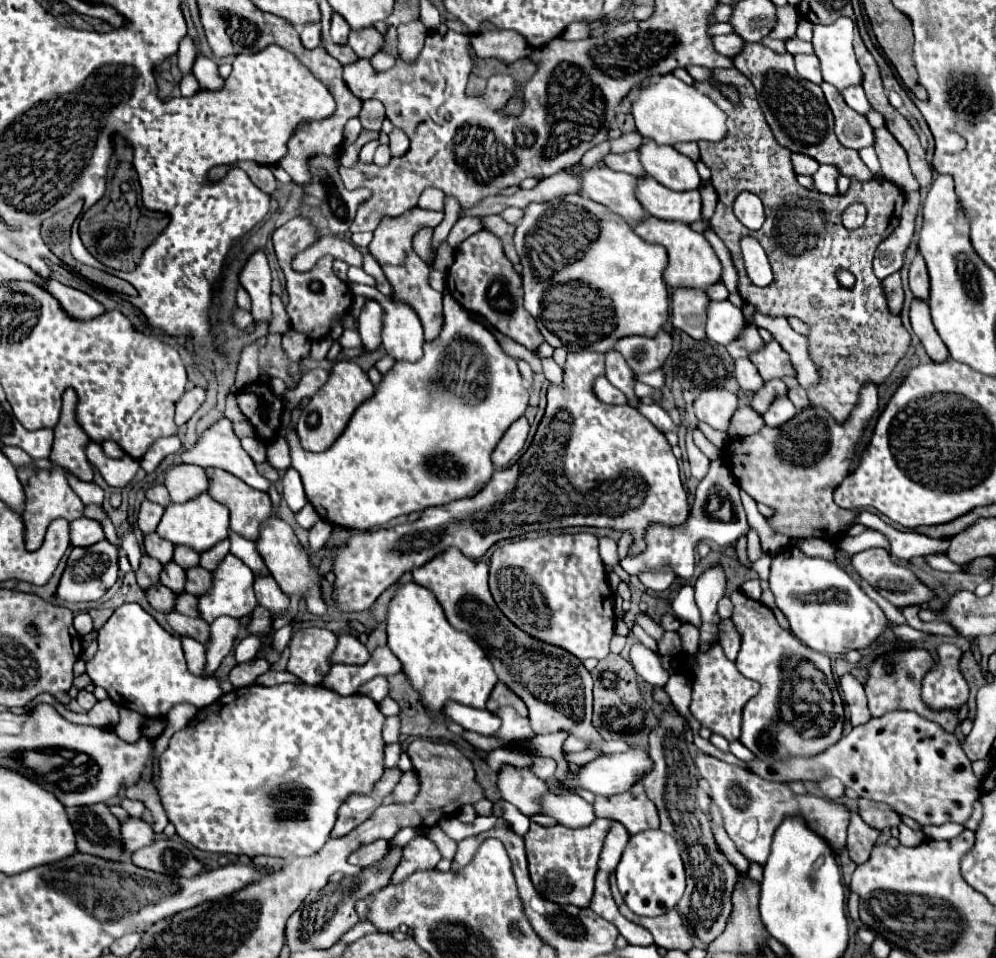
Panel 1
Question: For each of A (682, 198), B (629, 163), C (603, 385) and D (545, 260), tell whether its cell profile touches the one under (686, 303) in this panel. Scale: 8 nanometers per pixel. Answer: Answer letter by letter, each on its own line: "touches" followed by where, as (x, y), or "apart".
A: apart
B: apart
C: apart
D: touches (669, 304)

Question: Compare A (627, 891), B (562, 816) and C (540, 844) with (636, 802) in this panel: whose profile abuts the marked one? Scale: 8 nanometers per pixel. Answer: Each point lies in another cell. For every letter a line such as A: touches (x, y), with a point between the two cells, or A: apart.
A: touches (644, 830)
B: touches (593, 810)
C: touches (607, 817)

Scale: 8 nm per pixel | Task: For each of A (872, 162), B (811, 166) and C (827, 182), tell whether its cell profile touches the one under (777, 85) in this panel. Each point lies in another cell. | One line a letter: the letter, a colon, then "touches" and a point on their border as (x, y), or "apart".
A: touches (866, 164)
B: touches (808, 156)
C: touches (833, 164)

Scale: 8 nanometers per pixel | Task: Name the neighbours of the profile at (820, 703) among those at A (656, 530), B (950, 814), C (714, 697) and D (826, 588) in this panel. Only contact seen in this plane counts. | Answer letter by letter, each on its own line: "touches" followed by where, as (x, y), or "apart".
A: apart
B: touches (797, 756)
C: touches (749, 698)
D: touches (808, 646)

